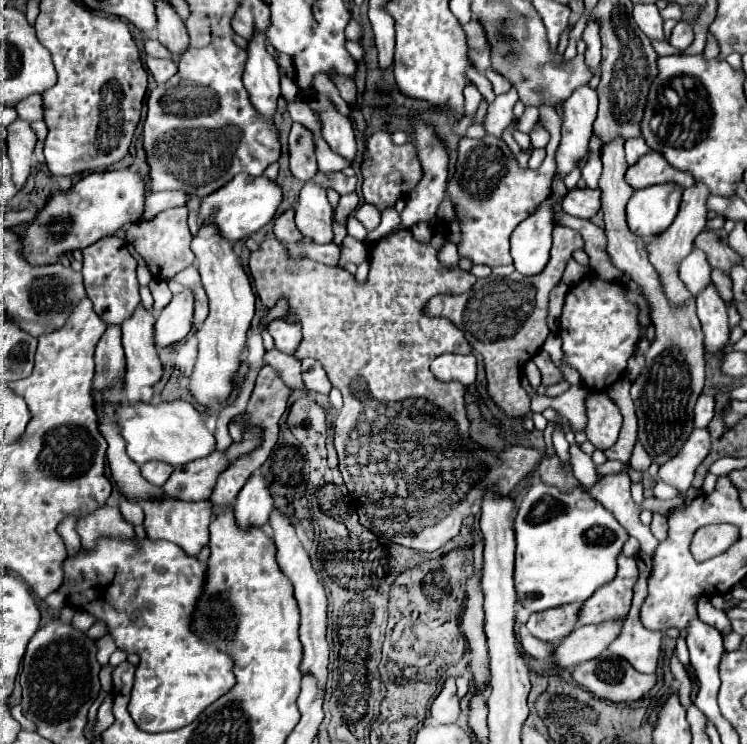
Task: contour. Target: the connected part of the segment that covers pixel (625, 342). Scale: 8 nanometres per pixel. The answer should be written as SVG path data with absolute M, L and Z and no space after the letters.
M585 277L567 293L561 313L563 363L577 369L591 391L605 391L627 369L629 357L639 341L637 305L627 301L619 283L607 283L597 277Z

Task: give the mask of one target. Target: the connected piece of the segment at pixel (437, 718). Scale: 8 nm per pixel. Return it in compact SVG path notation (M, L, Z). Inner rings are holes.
M449 677L445 681L443 691L439 693L439 697L433 701L431 707L431 719L435 723L455 723L457 717L461 713L459 707L459 697L457 697L457 687L455 687L455 679Z

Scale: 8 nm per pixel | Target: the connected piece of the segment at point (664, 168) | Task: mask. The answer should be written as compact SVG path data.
M649 151L647 155L643 155L635 165L629 167L625 179L633 189L643 189L643 187L651 187L667 181L675 181L687 189L695 183L693 175L687 175L685 171L671 167L667 159L659 155L659 151Z

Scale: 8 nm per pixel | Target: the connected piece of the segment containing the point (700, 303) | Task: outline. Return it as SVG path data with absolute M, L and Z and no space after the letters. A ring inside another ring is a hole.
M709 285L697 297L697 315L705 335L705 353L721 353L729 345L731 329L727 319L727 303L717 295L715 287Z

